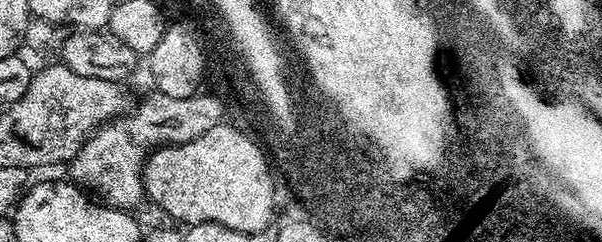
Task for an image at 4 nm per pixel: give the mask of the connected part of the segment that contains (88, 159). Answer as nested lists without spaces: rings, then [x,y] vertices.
[[[154,91],[152,95],[147,97],[134,112],[132,110],[126,111],[124,114],[110,120],[108,124],[102,124],[81,145],[73,159],[68,161],[68,179],[90,193],[98,192],[98,194],[93,194],[100,197],[110,208],[132,210],[143,199],[145,196],[145,181],[143,179],[145,157],[150,152],[162,146],[191,142],[215,125],[222,123],[224,116],[221,115],[224,114],[225,108],[213,96],[198,94],[187,98],[171,98],[158,91]]]

